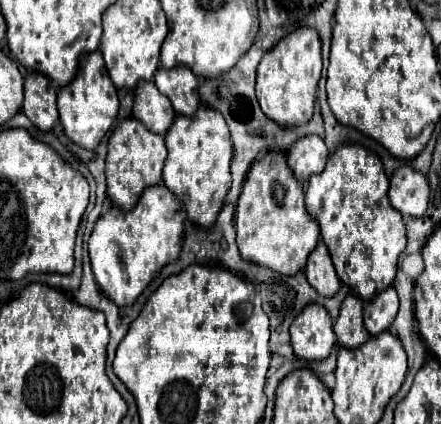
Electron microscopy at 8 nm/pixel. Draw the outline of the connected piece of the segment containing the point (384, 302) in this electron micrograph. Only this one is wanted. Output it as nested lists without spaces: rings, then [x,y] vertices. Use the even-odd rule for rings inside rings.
[[[393,286],[381,290],[373,300],[365,304],[365,328],[369,334],[379,334],[381,330],[389,330],[393,318],[397,316],[399,298]]]

